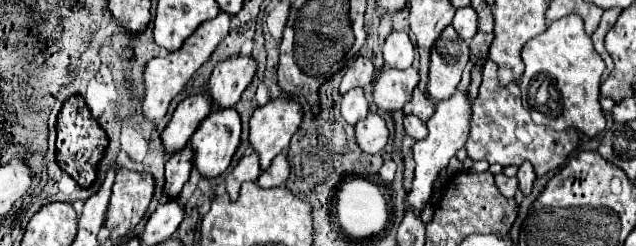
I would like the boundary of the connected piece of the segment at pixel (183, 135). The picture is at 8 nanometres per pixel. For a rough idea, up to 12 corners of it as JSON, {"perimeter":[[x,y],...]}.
{"perimeter":[[207,95],[177,105],[161,133],[165,153],[189,143],[199,123],[211,113]]}

